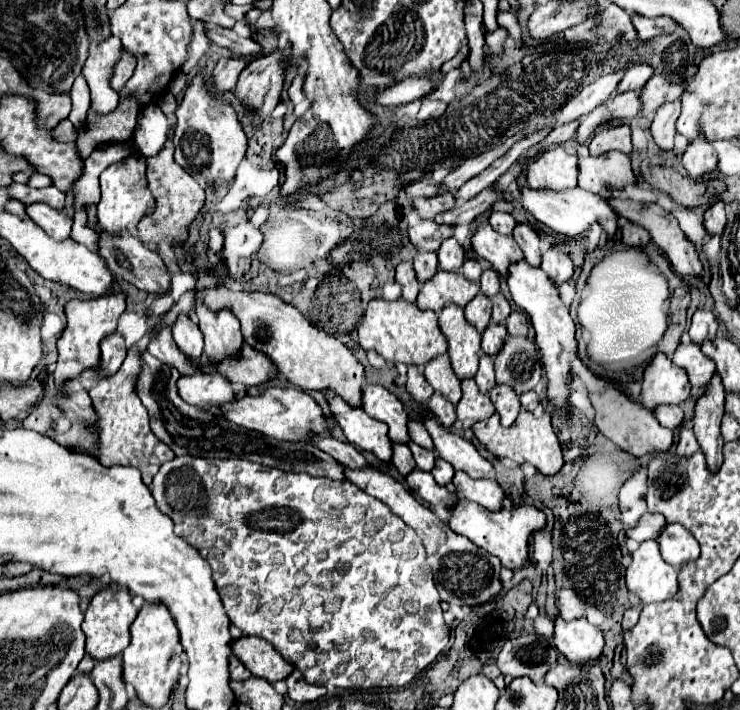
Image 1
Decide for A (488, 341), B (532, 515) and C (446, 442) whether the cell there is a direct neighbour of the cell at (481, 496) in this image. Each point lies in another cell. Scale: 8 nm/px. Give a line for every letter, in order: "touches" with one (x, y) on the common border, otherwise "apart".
A: apart
B: touches (482, 506)
C: touches (470, 475)

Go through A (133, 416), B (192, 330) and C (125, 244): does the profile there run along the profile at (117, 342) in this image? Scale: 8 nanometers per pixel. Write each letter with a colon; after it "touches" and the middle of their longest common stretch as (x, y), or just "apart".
A: touches (118, 369)
B: apart
C: apart

